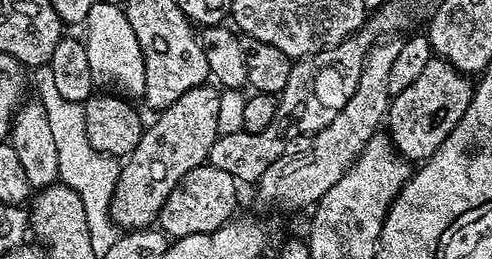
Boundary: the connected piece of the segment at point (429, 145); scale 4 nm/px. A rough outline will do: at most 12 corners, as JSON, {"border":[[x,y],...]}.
{"border":[[431,56],[384,119],[411,164],[468,112],[475,83]]}

